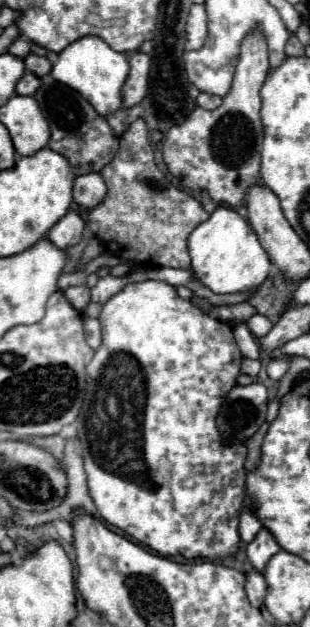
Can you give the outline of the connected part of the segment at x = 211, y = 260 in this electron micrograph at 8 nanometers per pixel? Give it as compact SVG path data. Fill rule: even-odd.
M217 207L213 215L203 221L187 241L191 255L191 269L197 279L213 293L247 293L257 291L269 275L271 261L261 247L251 225L231 207Z

